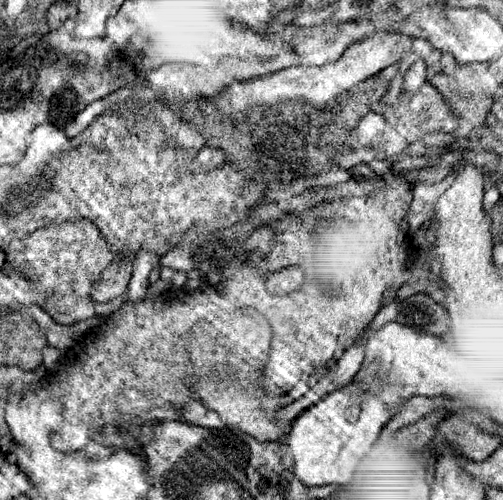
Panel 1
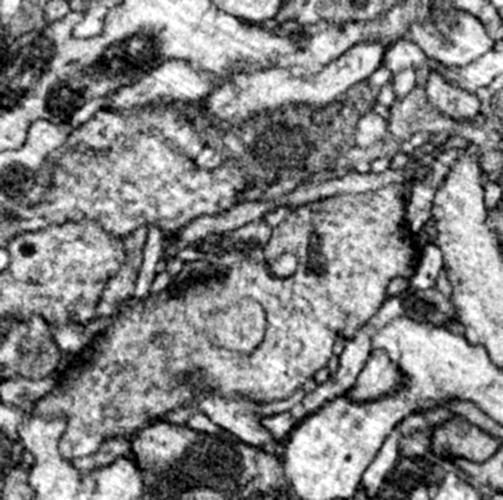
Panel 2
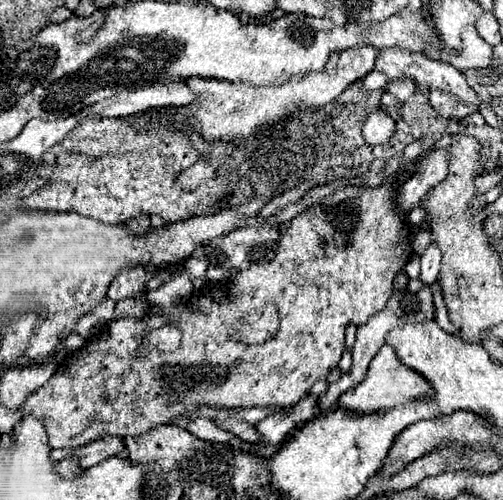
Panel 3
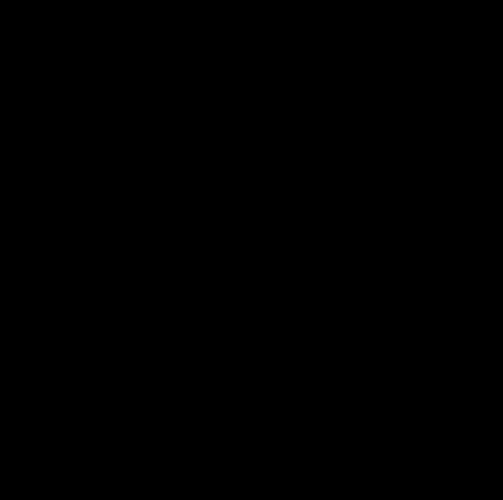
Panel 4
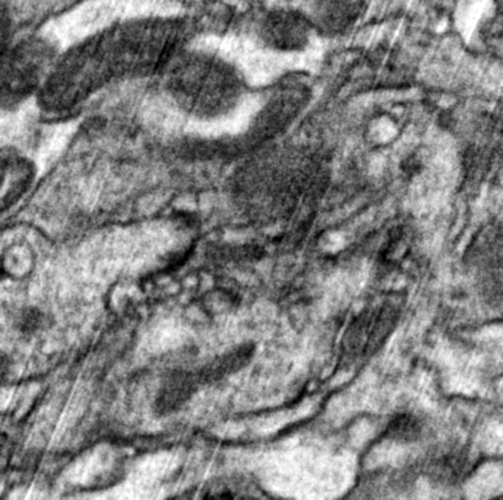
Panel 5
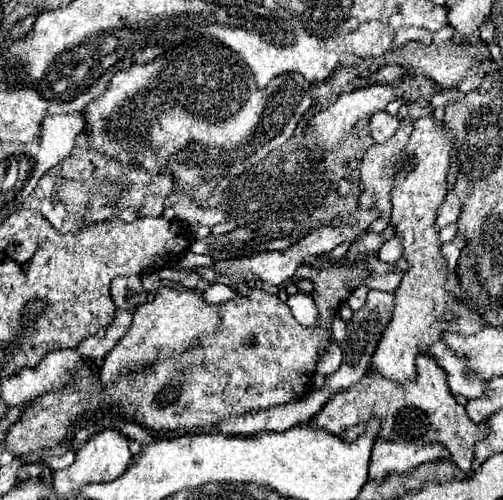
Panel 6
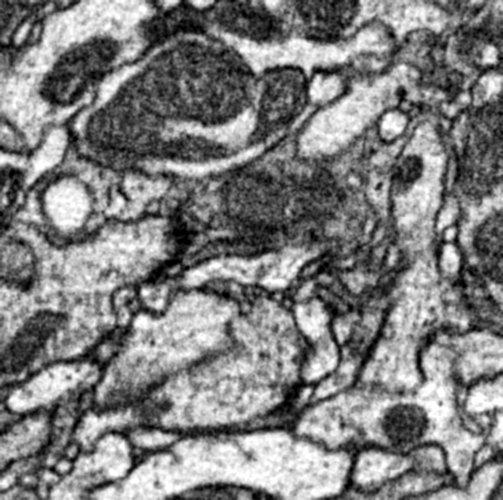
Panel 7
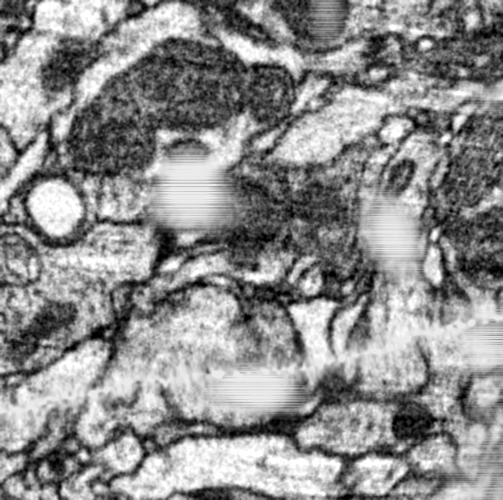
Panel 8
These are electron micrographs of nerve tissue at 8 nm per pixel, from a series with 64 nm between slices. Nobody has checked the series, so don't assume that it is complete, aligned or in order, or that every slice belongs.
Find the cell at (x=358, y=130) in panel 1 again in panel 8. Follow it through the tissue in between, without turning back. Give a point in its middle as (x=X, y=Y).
(x=396, y=128)

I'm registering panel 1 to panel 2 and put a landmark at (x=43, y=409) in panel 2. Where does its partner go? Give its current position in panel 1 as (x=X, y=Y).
(x=32, y=400)

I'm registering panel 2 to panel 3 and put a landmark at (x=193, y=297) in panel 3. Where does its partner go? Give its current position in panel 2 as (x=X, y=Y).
(x=189, y=294)

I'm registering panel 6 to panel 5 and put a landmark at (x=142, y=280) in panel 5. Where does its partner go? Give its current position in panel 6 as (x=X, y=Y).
(x=142, y=273)

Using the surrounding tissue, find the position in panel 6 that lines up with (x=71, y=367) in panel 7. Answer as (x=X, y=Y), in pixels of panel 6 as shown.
(x=70, y=356)

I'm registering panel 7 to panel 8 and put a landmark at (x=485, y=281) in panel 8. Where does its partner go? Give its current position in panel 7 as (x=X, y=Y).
(x=501, y=280)

